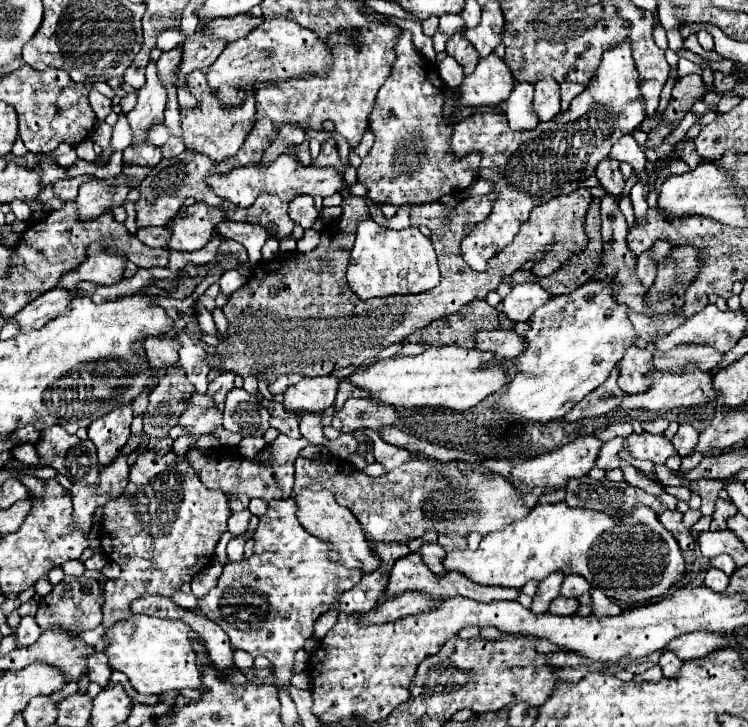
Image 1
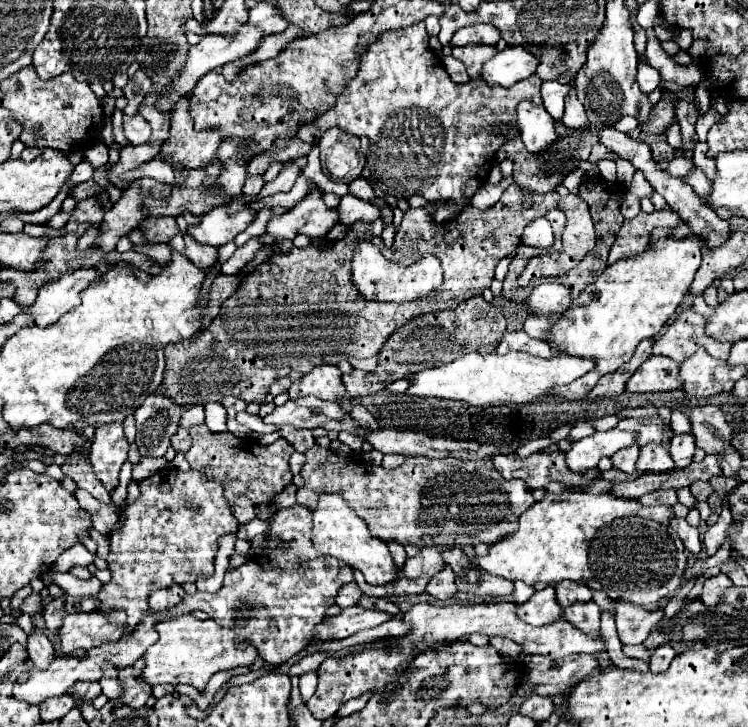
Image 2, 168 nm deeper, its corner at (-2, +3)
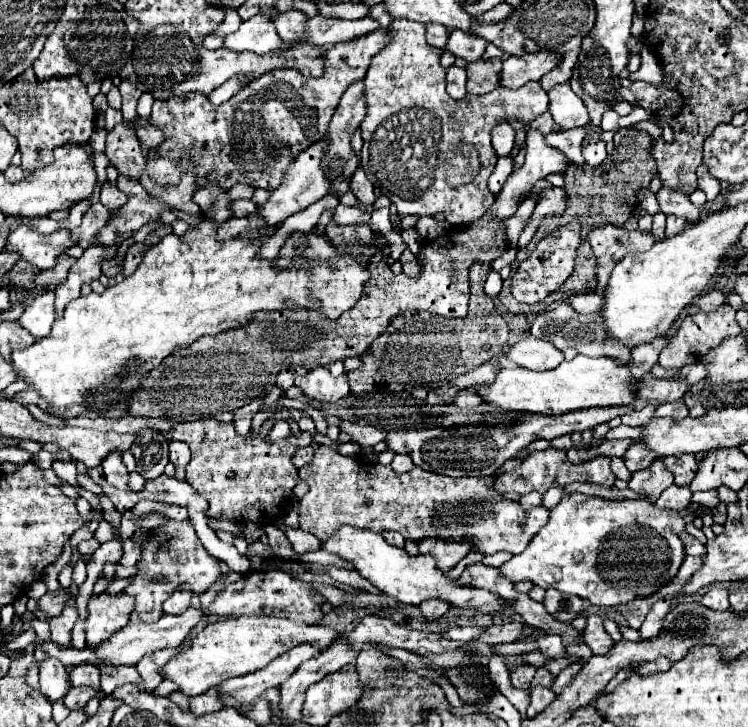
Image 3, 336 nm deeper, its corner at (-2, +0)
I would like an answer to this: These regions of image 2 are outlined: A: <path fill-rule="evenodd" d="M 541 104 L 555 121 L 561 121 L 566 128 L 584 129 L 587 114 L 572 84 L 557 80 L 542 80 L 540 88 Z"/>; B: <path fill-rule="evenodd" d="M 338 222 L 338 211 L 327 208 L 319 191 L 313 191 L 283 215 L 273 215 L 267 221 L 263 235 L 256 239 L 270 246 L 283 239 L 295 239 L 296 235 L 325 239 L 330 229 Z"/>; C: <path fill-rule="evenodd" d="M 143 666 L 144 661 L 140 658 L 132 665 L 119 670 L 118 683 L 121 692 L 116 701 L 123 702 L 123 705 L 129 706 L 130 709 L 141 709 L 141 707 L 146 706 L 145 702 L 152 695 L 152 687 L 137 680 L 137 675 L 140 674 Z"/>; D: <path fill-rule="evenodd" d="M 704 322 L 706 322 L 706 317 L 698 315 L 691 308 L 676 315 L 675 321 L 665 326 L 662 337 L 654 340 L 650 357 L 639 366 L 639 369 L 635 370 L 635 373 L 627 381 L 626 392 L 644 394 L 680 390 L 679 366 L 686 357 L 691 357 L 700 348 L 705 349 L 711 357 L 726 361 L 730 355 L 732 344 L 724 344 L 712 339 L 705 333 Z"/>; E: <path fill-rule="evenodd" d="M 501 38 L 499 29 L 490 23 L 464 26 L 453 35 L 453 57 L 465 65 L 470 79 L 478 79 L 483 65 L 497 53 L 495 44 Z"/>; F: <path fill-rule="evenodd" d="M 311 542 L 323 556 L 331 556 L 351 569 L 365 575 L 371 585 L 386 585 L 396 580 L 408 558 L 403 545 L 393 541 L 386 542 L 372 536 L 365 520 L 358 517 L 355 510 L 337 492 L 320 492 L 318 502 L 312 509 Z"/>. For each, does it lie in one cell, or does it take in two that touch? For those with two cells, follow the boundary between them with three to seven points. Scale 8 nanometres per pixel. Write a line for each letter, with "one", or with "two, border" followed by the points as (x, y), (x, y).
A: two, border (572, 88), (565, 96), (563, 113), (560, 120)
B: one
C: one
D: two, border (652, 354), (667, 356), (679, 364)
E: two, border (452, 46), (463, 46), (470, 43), (494, 46)
F: two, border (387, 542), (388, 552), (399, 573)

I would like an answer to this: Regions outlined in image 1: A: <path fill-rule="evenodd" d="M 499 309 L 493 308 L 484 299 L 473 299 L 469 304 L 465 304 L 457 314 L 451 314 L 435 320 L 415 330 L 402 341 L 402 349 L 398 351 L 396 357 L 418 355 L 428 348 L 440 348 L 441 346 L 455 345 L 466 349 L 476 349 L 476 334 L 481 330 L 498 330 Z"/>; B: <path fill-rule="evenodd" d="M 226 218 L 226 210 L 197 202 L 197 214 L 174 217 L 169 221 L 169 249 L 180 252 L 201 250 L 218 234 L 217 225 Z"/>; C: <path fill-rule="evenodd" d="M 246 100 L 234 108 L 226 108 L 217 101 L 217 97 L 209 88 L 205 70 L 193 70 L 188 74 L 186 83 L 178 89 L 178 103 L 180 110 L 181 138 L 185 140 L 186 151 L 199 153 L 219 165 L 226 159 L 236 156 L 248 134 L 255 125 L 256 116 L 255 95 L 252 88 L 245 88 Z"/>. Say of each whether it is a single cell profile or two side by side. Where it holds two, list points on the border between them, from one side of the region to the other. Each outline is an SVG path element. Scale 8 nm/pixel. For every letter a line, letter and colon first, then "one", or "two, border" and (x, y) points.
A: one
B: one
C: two, border (186, 83), (189, 92), (196, 99), (196, 102), (192, 106), (183, 106), (181, 108)

